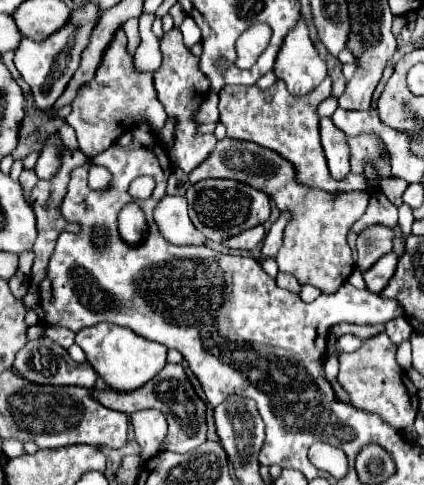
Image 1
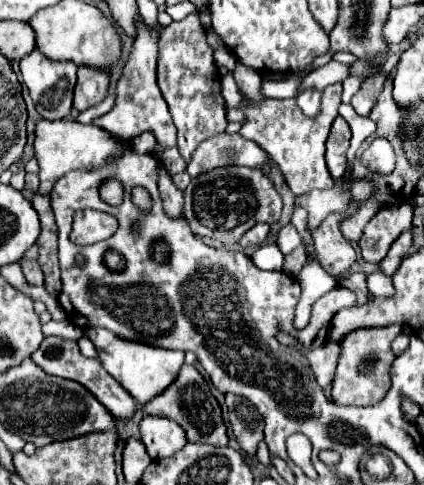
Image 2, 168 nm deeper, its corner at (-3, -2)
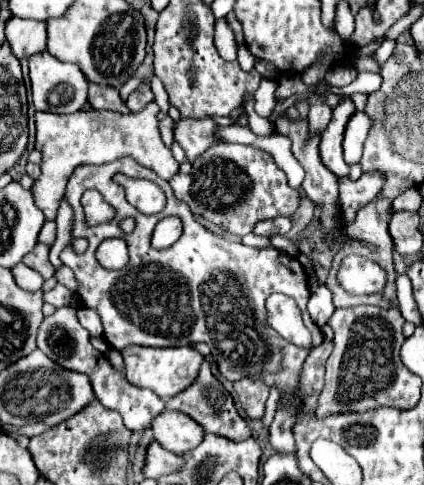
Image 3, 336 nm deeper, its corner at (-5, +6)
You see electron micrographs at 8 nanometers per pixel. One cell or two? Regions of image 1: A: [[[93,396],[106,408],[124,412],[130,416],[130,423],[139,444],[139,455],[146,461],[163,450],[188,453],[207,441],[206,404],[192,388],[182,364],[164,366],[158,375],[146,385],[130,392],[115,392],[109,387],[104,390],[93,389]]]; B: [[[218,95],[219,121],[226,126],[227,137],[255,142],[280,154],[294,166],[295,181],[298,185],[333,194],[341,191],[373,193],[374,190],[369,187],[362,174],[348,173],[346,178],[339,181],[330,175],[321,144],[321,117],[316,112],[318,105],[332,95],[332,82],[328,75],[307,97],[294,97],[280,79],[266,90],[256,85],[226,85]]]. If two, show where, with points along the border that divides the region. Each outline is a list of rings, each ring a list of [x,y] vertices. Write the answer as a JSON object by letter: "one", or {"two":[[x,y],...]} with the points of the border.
{"A":{"two":[[129,415],[140,409],[157,409],[165,417],[167,424],[163,448]]},"B":"one"}

